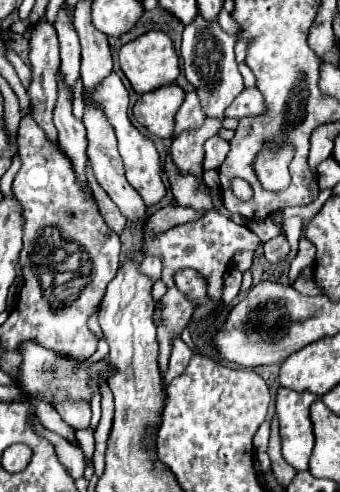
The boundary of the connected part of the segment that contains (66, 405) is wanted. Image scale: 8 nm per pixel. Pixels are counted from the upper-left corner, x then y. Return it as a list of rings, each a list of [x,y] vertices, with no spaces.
[[[65,401],[54,405],[62,419],[75,431],[86,430],[91,424],[91,406],[88,402]]]

